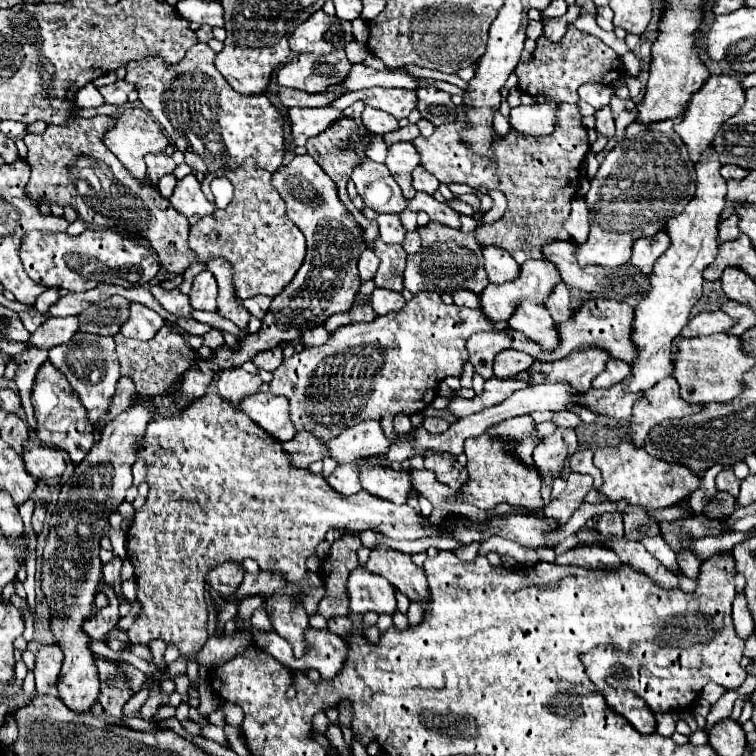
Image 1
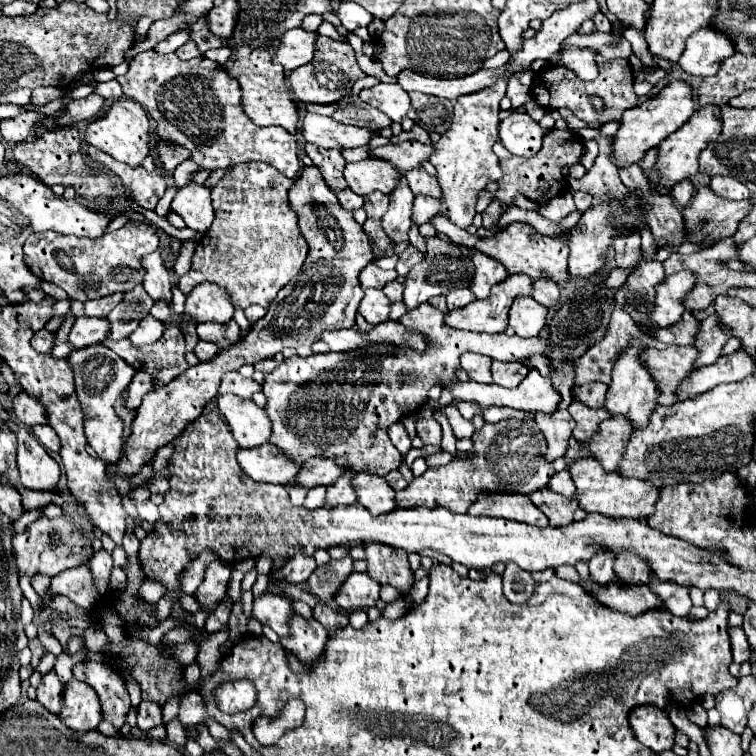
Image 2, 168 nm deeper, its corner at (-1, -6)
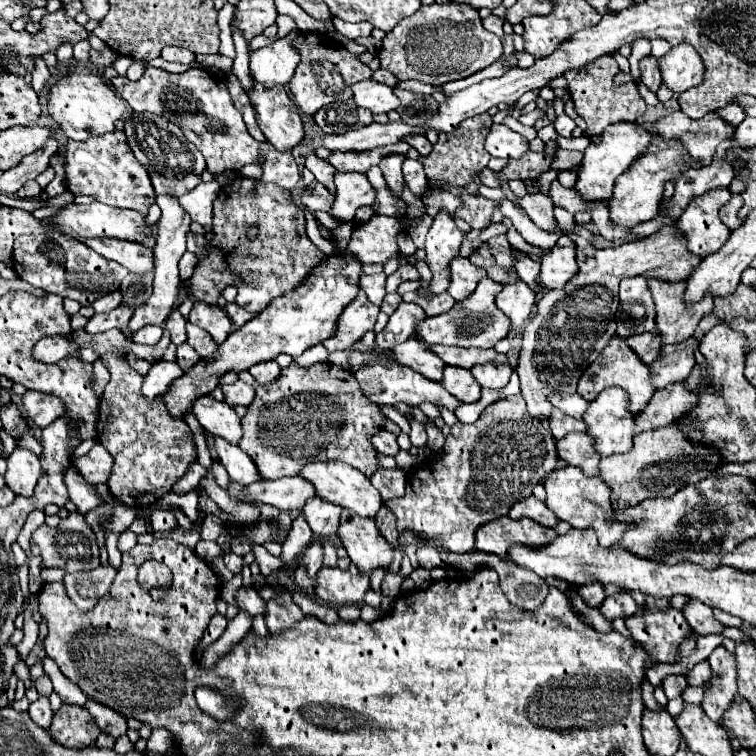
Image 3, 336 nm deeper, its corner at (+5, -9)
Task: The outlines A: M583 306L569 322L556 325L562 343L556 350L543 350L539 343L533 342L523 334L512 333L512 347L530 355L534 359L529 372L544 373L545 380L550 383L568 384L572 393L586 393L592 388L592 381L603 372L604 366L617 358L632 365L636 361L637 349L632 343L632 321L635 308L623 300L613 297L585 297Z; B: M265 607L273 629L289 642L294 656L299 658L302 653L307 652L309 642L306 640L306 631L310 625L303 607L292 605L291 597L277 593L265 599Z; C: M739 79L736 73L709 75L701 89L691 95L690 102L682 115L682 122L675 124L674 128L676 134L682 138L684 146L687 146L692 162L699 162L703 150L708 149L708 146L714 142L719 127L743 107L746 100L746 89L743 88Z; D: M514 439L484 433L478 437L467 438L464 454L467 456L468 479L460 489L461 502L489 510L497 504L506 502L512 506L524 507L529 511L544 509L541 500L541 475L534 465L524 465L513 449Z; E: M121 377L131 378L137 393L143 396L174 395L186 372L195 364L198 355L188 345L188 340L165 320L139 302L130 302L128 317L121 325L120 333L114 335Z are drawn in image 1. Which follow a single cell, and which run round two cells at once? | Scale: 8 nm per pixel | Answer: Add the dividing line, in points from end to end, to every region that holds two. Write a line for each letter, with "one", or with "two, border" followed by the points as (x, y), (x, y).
A: two, border (612, 357), (598, 345), (585, 344), (560, 359), (534, 361)
B: one
C: one
D: one
E: two, border (165, 325), (150, 339), (146, 340), (129, 338), (120, 334)

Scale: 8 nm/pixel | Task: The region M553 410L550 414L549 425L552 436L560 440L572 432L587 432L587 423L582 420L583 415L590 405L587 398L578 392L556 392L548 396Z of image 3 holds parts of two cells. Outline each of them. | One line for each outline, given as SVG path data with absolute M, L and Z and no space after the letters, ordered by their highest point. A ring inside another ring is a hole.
M556 392L548 396L549 402L552 403L553 408L570 415L570 417L575 417L575 419L582 419L583 415L590 405L590 401L587 398L579 395L578 392L569 394L567 392Z
M553 408L549 423L549 431L555 440L560 440L572 432L587 432L587 423L584 420L570 417L557 408Z

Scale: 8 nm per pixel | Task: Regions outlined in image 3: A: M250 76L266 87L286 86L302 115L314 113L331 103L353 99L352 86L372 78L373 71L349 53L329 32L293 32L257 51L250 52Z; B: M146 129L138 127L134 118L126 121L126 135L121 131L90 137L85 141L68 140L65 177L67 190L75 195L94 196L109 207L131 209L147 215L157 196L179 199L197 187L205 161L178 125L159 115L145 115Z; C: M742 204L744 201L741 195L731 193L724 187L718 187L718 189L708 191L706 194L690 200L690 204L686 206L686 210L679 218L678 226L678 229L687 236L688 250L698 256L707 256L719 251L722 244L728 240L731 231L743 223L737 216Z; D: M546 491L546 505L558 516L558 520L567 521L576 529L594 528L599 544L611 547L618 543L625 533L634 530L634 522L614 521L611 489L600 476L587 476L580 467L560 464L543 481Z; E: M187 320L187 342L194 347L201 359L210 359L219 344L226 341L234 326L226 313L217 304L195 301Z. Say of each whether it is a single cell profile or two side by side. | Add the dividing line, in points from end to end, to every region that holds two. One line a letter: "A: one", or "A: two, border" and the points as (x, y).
A: two, border (297, 32), (293, 44), (299, 52), (300, 61), (286, 85)
B: two, border (126, 135), (126, 142), (134, 157), (147, 172), (156, 196)
C: two, border (731, 193), (729, 199), (718, 210), (719, 219), (730, 232)
D: one
E: two, border (187, 322), (200, 326), (219, 343)

